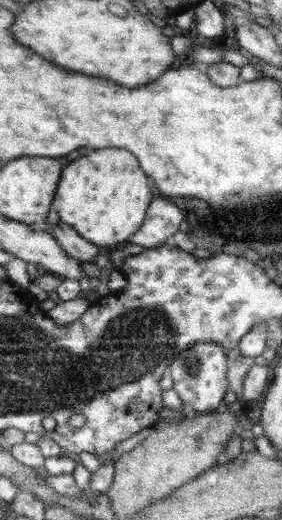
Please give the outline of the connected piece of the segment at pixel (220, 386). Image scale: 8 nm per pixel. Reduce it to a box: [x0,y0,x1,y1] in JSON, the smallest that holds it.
[170,341,229,413]

